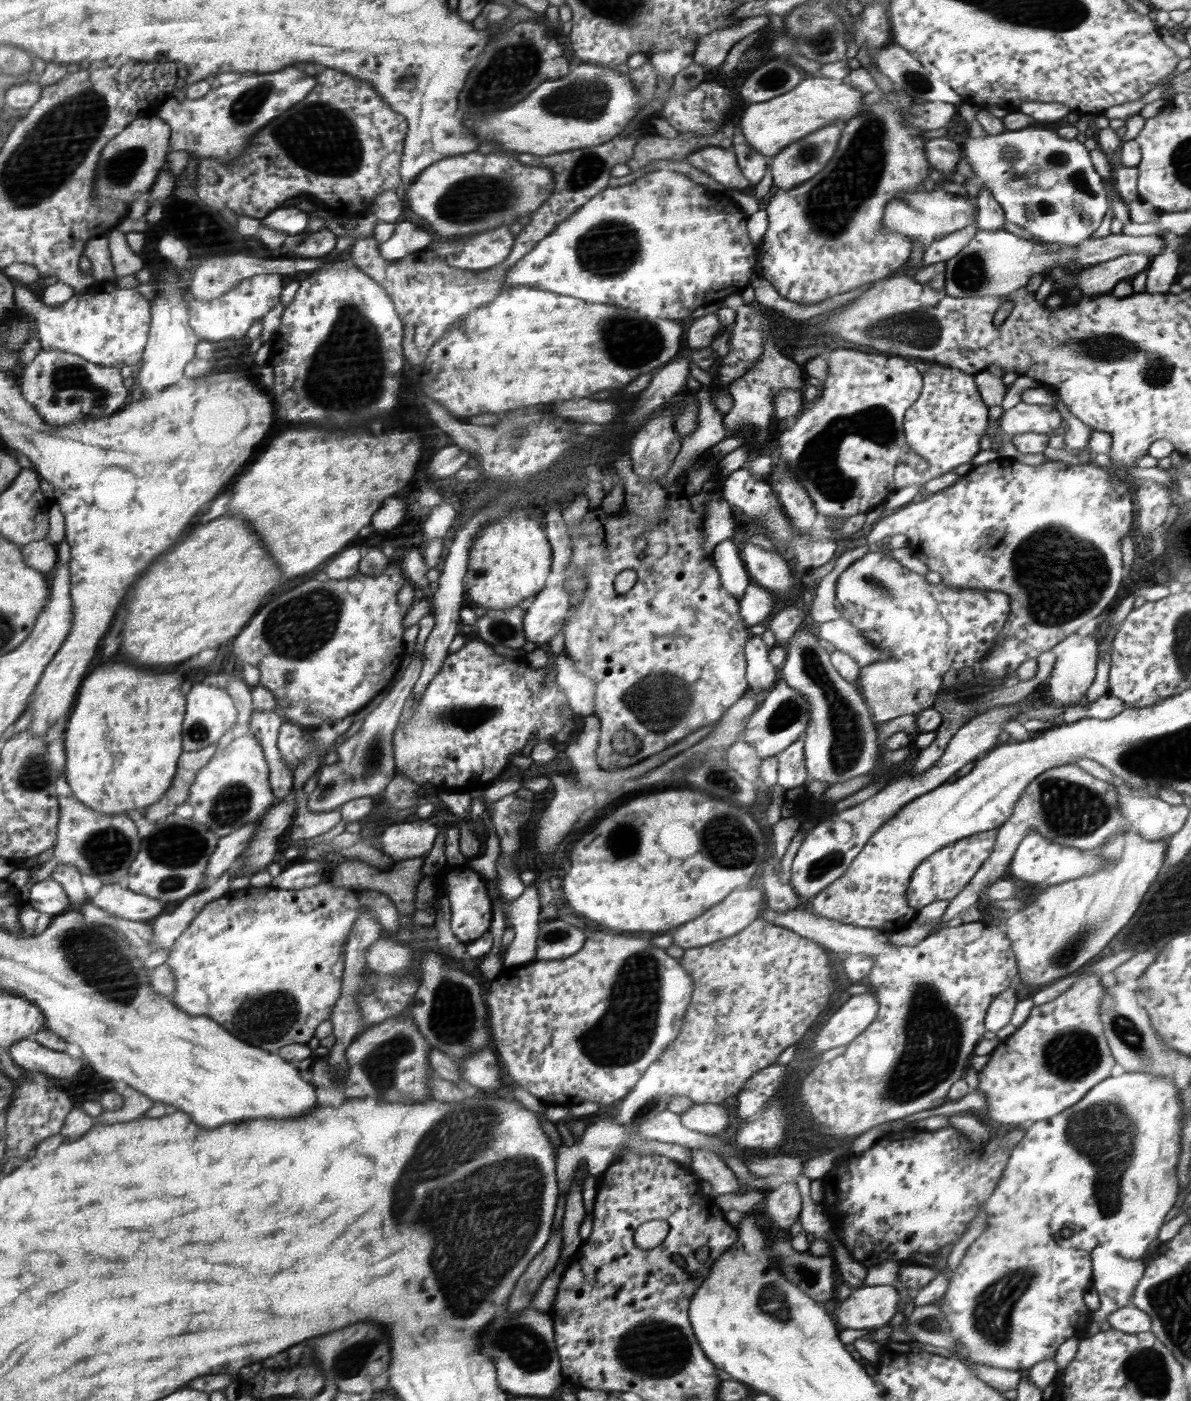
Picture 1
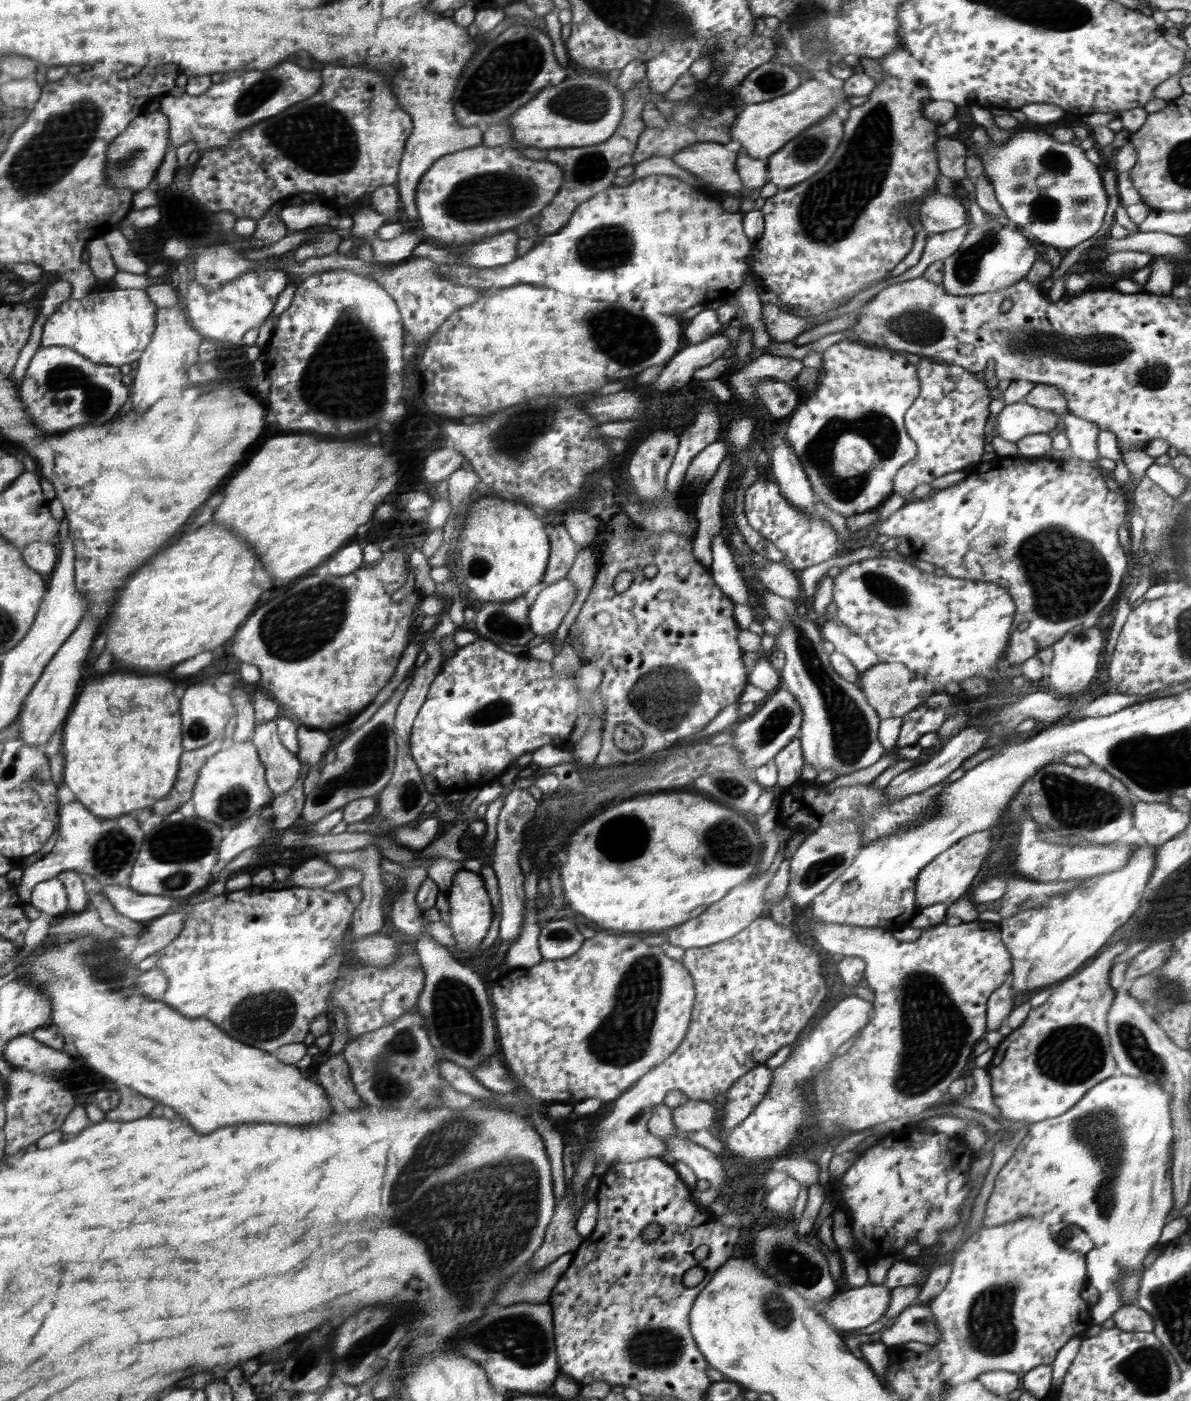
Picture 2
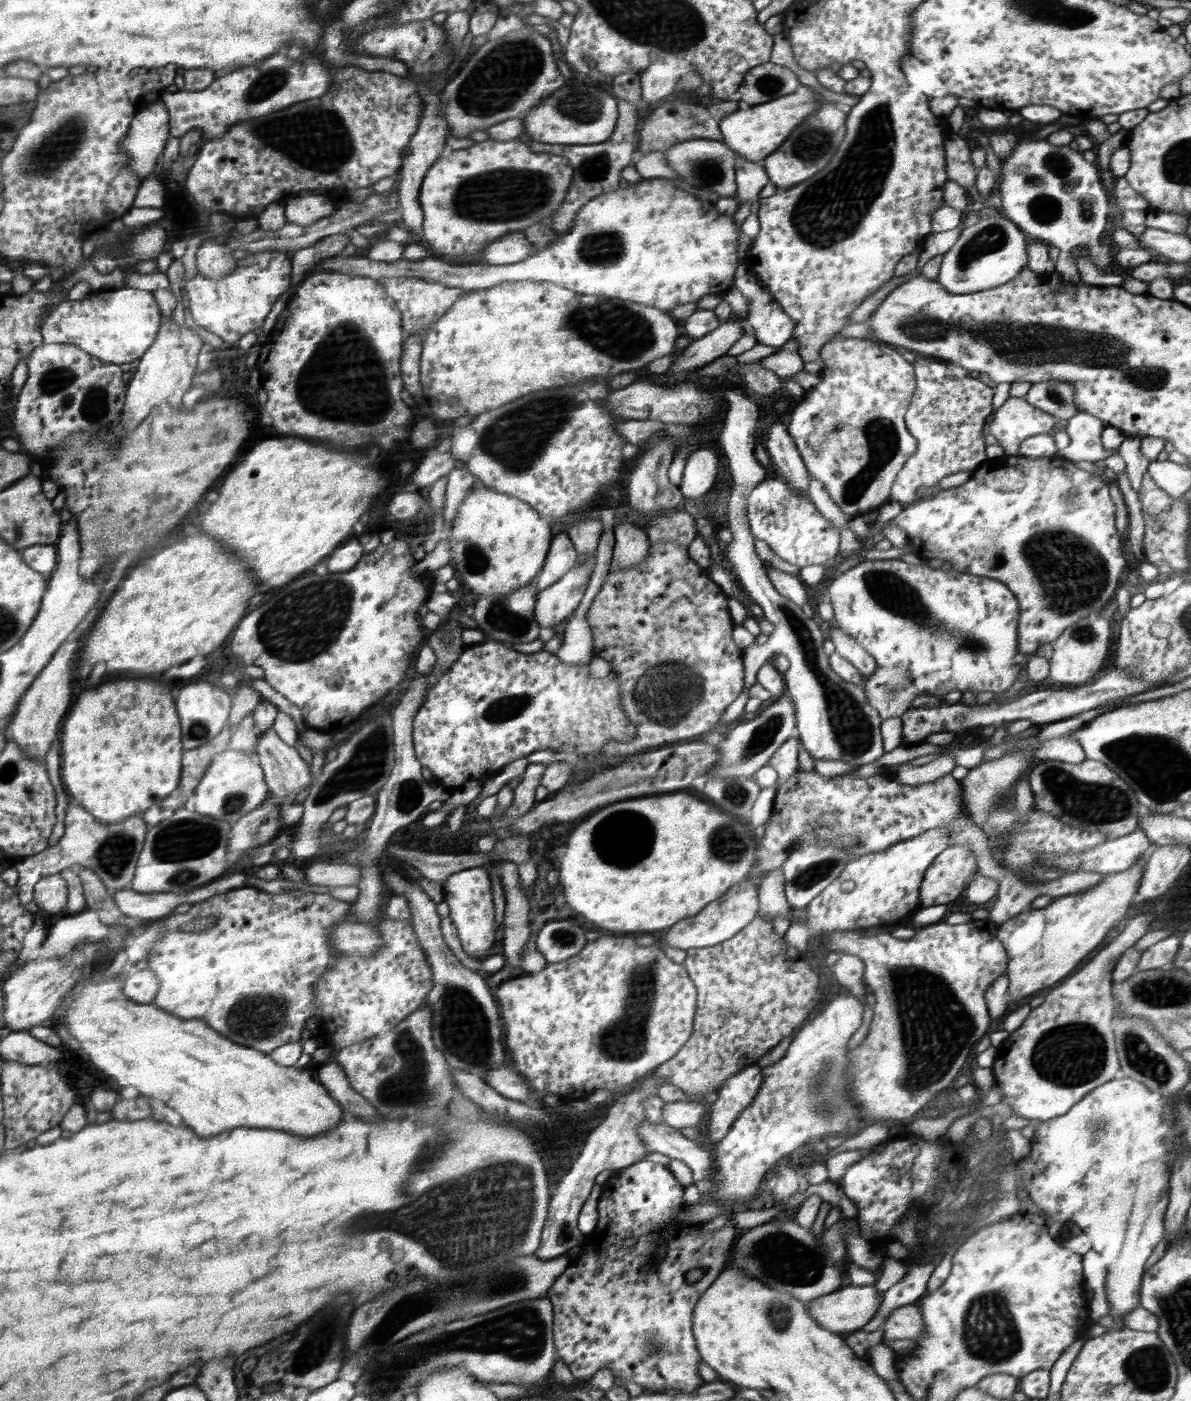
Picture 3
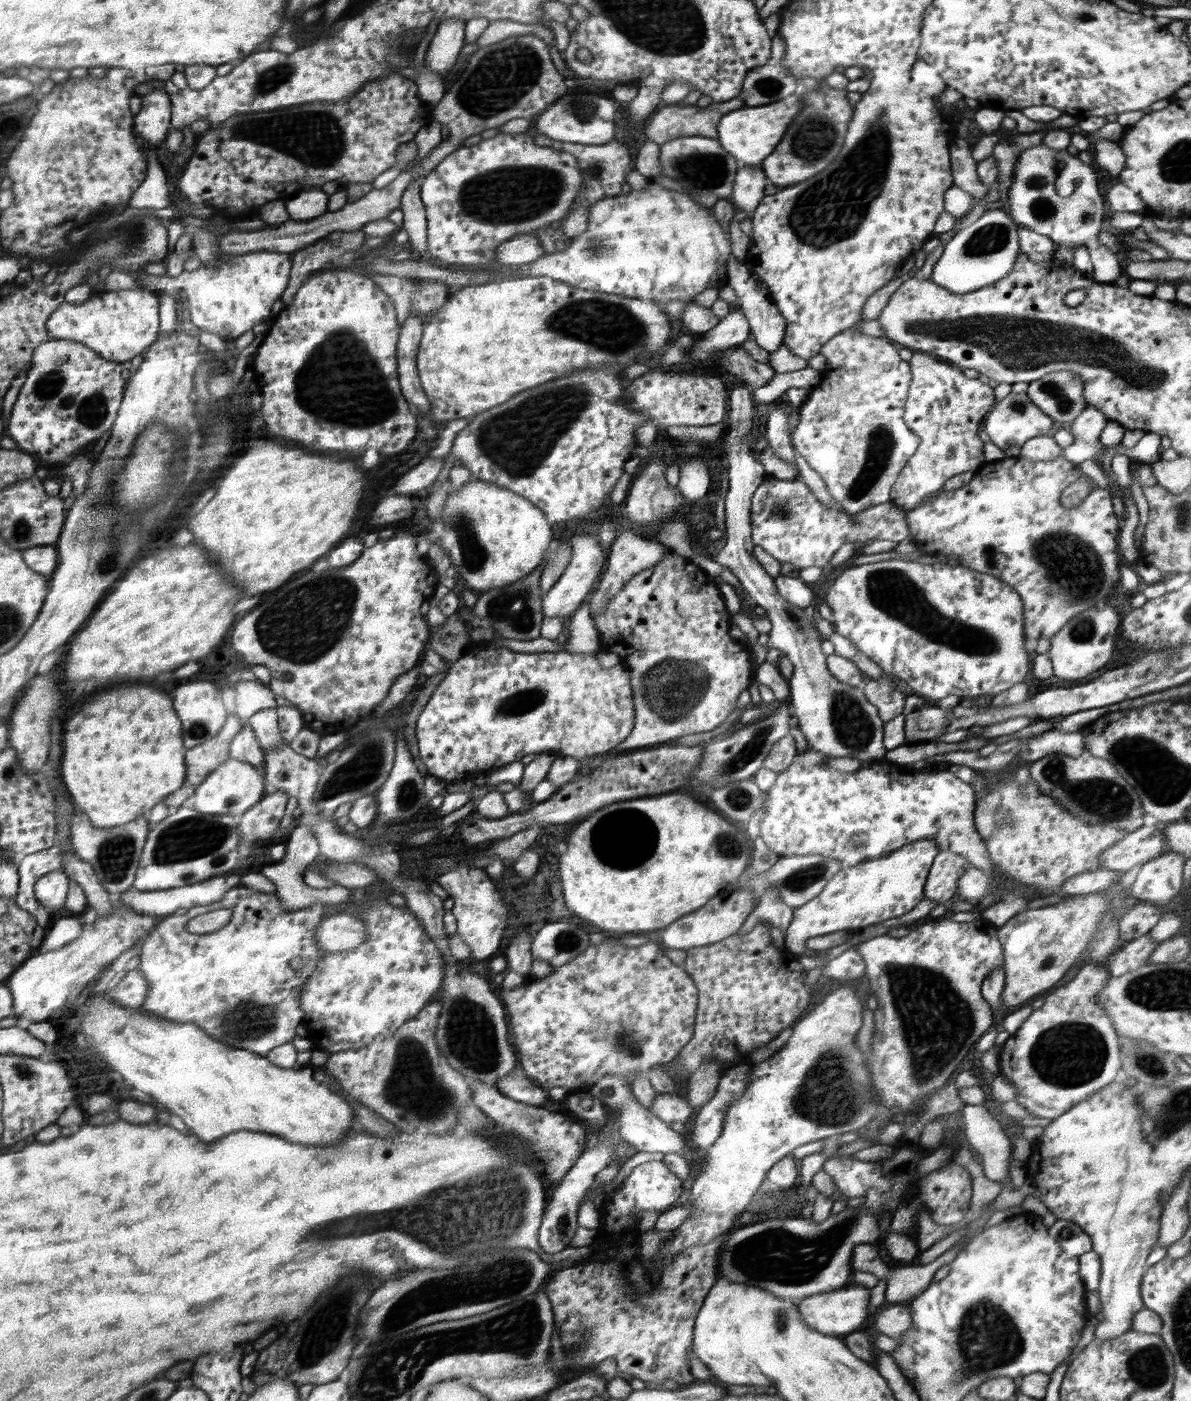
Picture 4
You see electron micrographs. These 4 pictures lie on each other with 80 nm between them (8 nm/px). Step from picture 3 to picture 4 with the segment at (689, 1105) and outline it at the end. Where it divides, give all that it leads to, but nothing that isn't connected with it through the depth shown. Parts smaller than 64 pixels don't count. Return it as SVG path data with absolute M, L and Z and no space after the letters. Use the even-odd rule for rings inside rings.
M658 1094L650 1112L662 1119L662 1122L671 1125L672 1122L690 1122L690 1118L695 1116L696 1108L693 1108L687 1099L677 1094Z

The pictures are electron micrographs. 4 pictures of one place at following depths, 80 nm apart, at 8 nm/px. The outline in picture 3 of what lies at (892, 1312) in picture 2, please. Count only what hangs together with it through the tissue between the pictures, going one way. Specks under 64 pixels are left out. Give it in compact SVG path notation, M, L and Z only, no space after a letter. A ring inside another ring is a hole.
M933 1263L906 1268L906 1276L898 1284L894 1284L884 1292L878 1314L862 1330L871 1333L881 1329L892 1311L909 1304L917 1304L918 1300L926 1293L927 1282L935 1268Z

